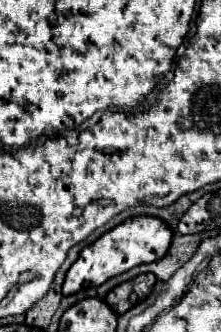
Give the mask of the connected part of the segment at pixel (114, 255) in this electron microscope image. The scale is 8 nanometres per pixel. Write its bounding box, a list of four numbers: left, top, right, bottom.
[63,216,173,296]

